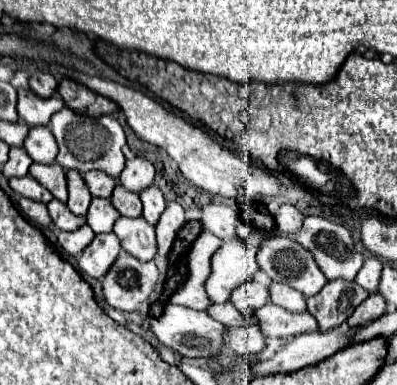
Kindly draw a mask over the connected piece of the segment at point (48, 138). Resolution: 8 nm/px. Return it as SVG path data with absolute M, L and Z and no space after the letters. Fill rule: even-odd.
M33 127L25 139L25 151L35 163L55 163L57 157L57 143L49 127Z

